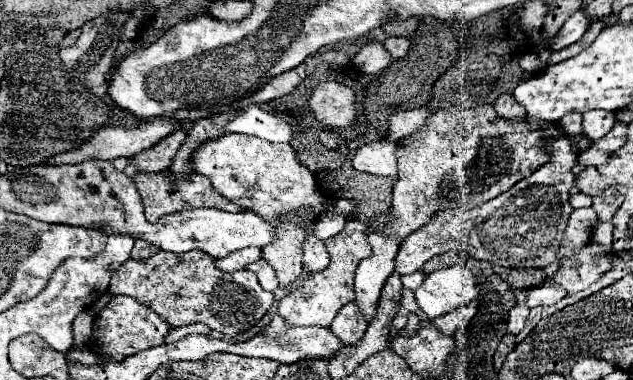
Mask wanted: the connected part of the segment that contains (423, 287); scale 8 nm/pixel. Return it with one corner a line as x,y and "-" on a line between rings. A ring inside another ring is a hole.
453,265
429,273
413,293
421,311
429,319
435,319
467,305
479,291
475,275
465,265

